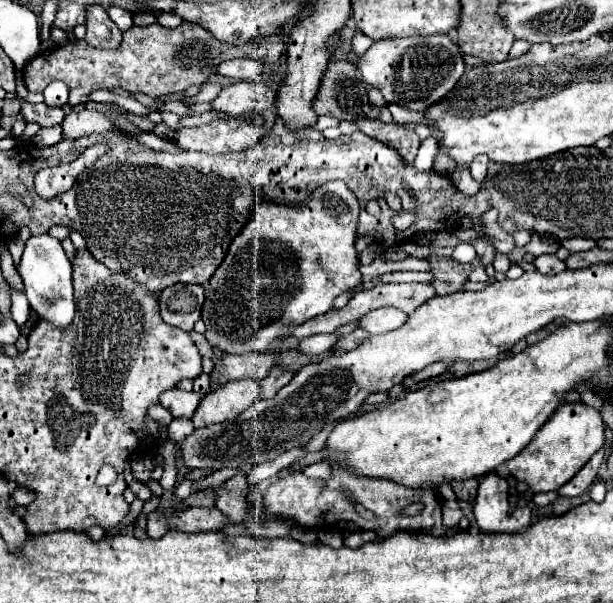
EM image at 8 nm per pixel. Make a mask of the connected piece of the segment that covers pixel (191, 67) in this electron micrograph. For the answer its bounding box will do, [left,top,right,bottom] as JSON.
[23,23,285,105]

